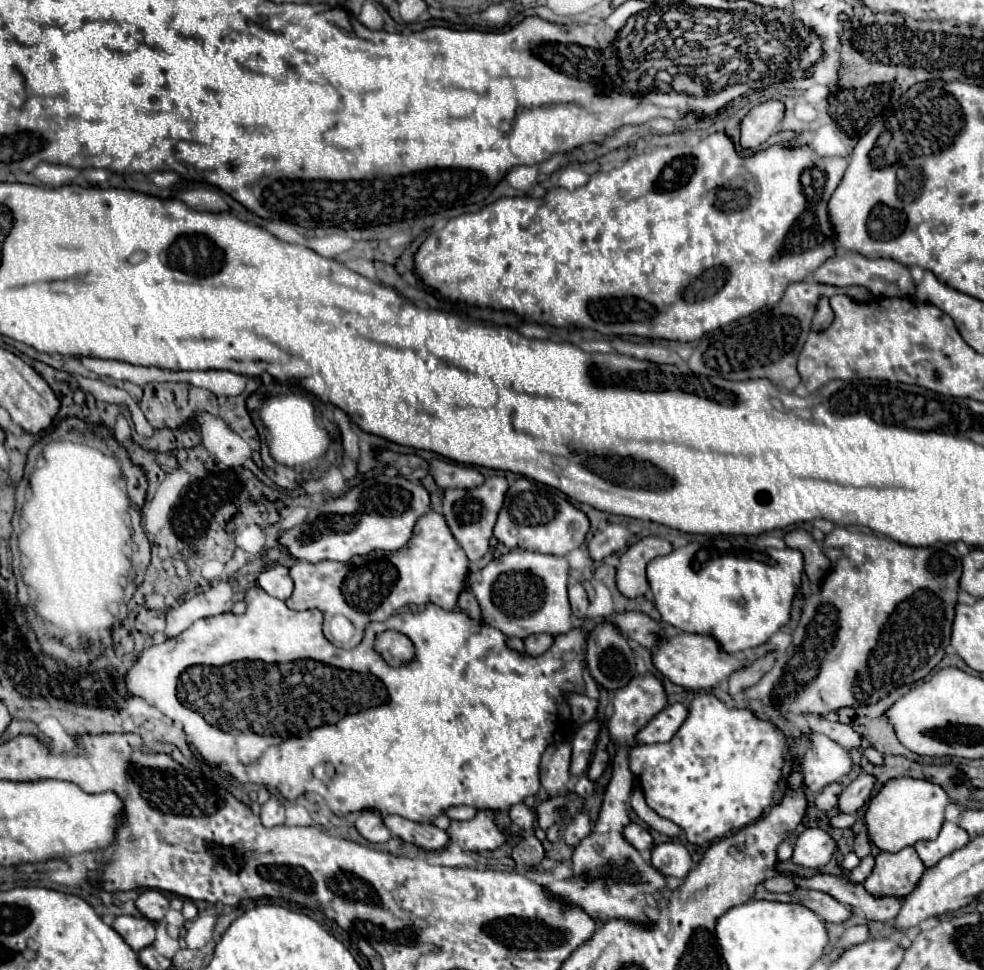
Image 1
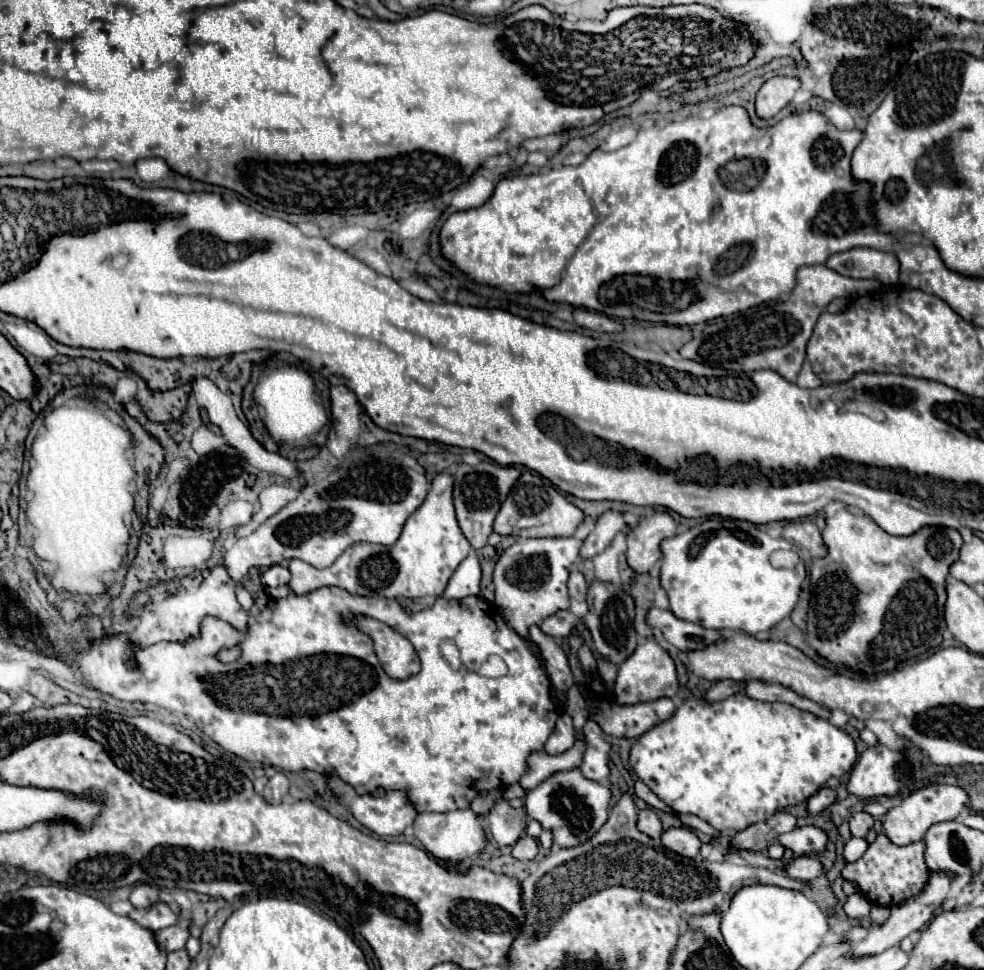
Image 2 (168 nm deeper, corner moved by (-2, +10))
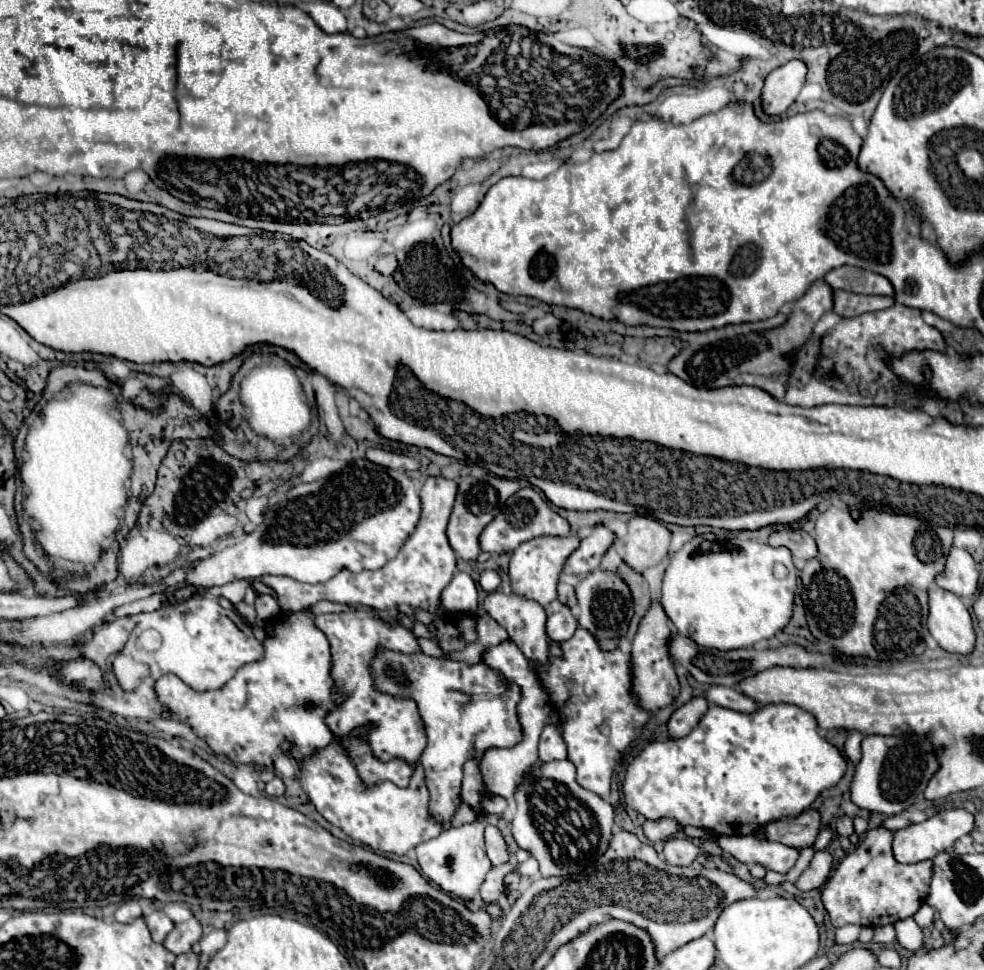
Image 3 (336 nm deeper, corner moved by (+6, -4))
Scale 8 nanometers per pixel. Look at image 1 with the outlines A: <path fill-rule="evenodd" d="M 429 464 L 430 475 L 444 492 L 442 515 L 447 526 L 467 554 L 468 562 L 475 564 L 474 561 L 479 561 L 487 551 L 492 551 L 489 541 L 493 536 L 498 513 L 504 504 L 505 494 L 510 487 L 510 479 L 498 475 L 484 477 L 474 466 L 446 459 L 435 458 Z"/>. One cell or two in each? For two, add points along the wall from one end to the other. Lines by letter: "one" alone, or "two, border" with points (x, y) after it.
A: two, border (485, 477), (482, 483), (476, 486), (469, 488), (449, 487), (443, 491)

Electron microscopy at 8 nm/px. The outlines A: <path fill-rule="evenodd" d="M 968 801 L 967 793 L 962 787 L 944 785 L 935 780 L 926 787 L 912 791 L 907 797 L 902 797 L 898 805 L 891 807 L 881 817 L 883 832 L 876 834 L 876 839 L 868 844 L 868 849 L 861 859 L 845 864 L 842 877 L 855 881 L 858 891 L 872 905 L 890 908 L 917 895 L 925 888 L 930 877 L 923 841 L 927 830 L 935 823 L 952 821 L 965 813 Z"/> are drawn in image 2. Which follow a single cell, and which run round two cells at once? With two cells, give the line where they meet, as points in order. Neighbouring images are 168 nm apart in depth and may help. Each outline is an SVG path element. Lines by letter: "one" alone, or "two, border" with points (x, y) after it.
A: two, border (882, 833), (893, 843), (900, 845), (922, 840)

